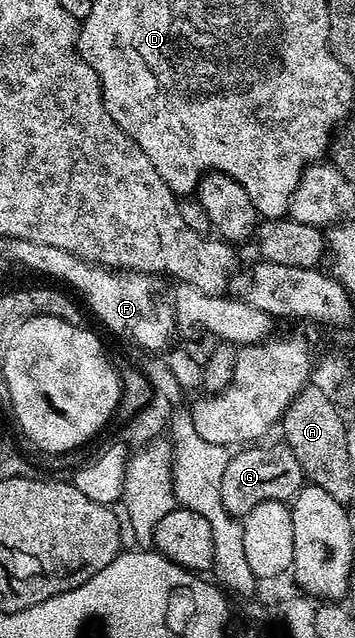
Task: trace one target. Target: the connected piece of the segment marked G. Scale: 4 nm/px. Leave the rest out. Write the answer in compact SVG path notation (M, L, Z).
M285 443L270 447L252 445L241 448L229 458L222 473L222 505L232 516L242 519L250 510L268 501L285 502L291 500L305 484L306 476L298 465L296 454Z

